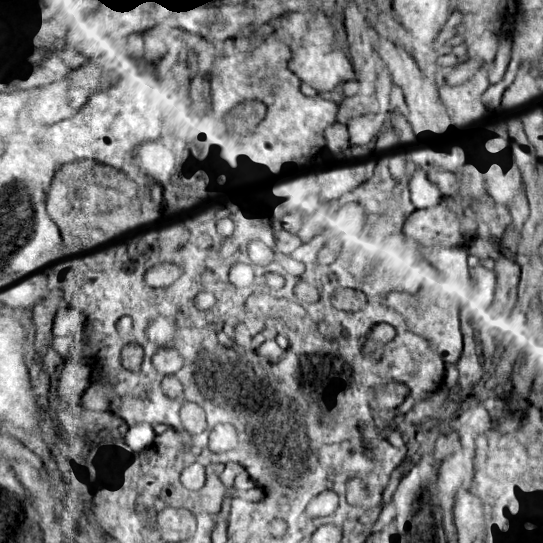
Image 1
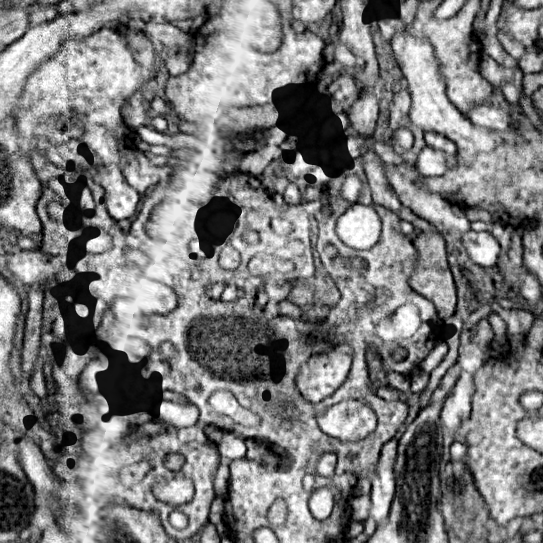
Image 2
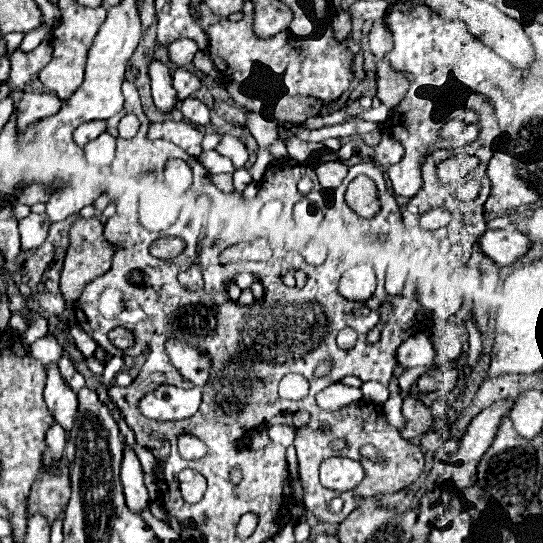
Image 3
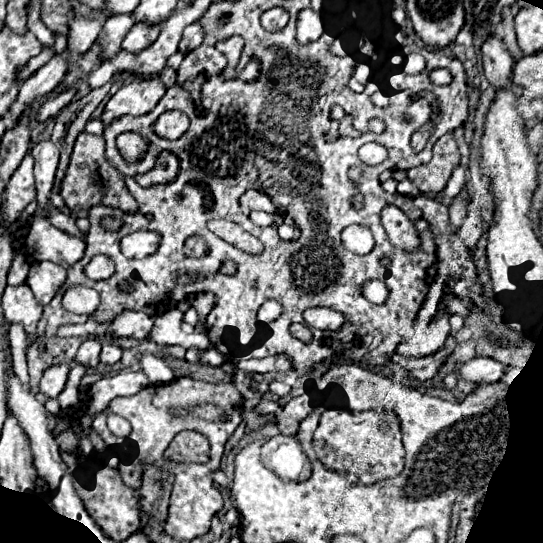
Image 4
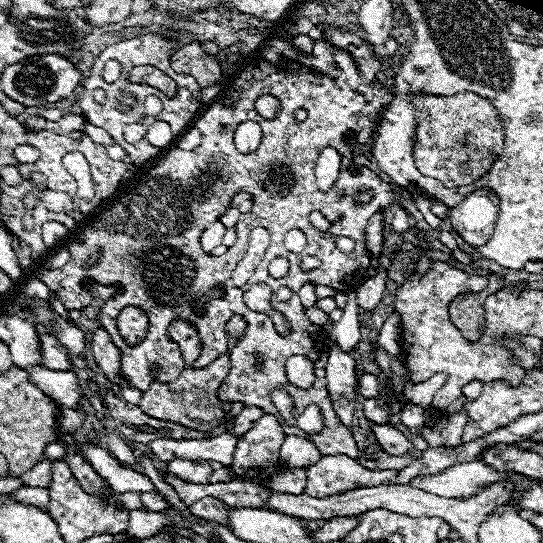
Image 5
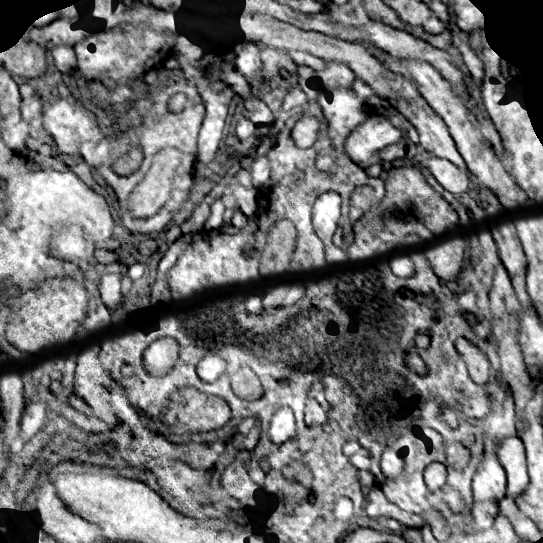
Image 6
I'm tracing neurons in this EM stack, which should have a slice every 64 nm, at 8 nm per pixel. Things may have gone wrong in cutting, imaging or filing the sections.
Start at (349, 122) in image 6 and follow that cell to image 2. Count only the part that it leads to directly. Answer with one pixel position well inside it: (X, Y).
(432, 162)

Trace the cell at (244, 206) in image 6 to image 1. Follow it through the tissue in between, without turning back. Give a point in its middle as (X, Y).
(305, 185)

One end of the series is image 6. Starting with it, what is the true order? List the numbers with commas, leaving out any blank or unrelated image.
6, 4, 5, 1, 3, 2

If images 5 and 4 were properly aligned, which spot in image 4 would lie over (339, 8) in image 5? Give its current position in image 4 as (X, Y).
(481, 335)

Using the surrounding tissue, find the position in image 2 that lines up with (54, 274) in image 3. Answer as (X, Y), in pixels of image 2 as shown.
(462, 291)

